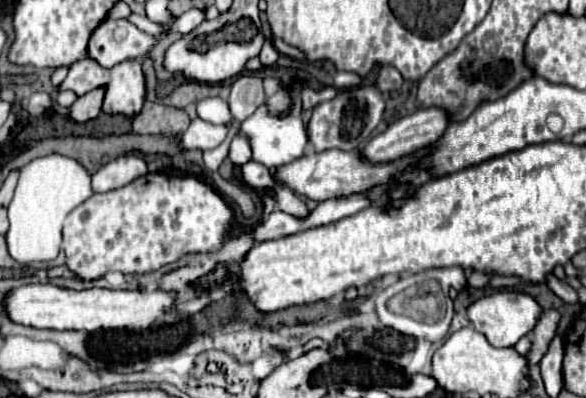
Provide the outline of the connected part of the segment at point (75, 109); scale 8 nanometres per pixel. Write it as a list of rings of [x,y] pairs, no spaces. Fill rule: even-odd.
[[[103,86],[87,92],[71,106],[71,120],[75,122],[87,122],[99,116],[103,104]]]

